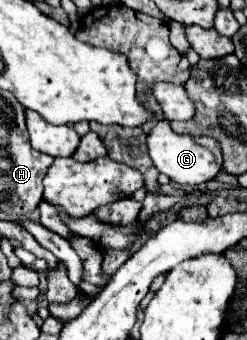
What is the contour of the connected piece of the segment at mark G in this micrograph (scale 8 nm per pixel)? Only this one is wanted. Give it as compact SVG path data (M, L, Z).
M156 123L148 133L148 151L156 169L170 177L178 185L200 185L216 177L222 167L222 151L216 139L178 135L170 129L170 123Z

